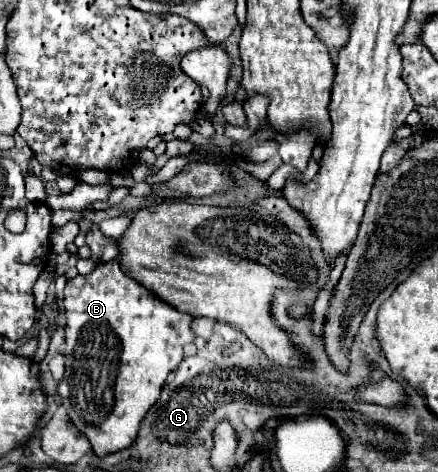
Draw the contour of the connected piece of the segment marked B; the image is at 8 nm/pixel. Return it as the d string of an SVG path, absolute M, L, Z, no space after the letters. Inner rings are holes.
M112 260L112 262L106 262L106 264L98 264L98 268L94 268L88 276L78 276L78 278L72 278L66 282L66 288L64 288L64 308L66 308L66 348L64 348L64 378L58 382L58 396L62 400L62 406L66 408L68 412L68 418L70 422L90 440L92 444L92 452L96 456L108 456L108 454L114 454L118 450L124 450L128 448L136 436L138 436L138 428L140 428L140 420L144 420L148 408L152 408L152 404L156 404L156 400L160 398L160 392L162 392L162 386L164 386L164 380L168 376L168 372L172 372L184 358L184 344L192 342L194 340L194 332L190 330L190 322L192 322L192 316L190 314L182 314L178 312L176 308L172 308L170 304L162 302L160 298L154 298L154 294L150 290L146 290L142 284L138 284L136 280L128 278L124 272L122 272L122 266L118 260Z

